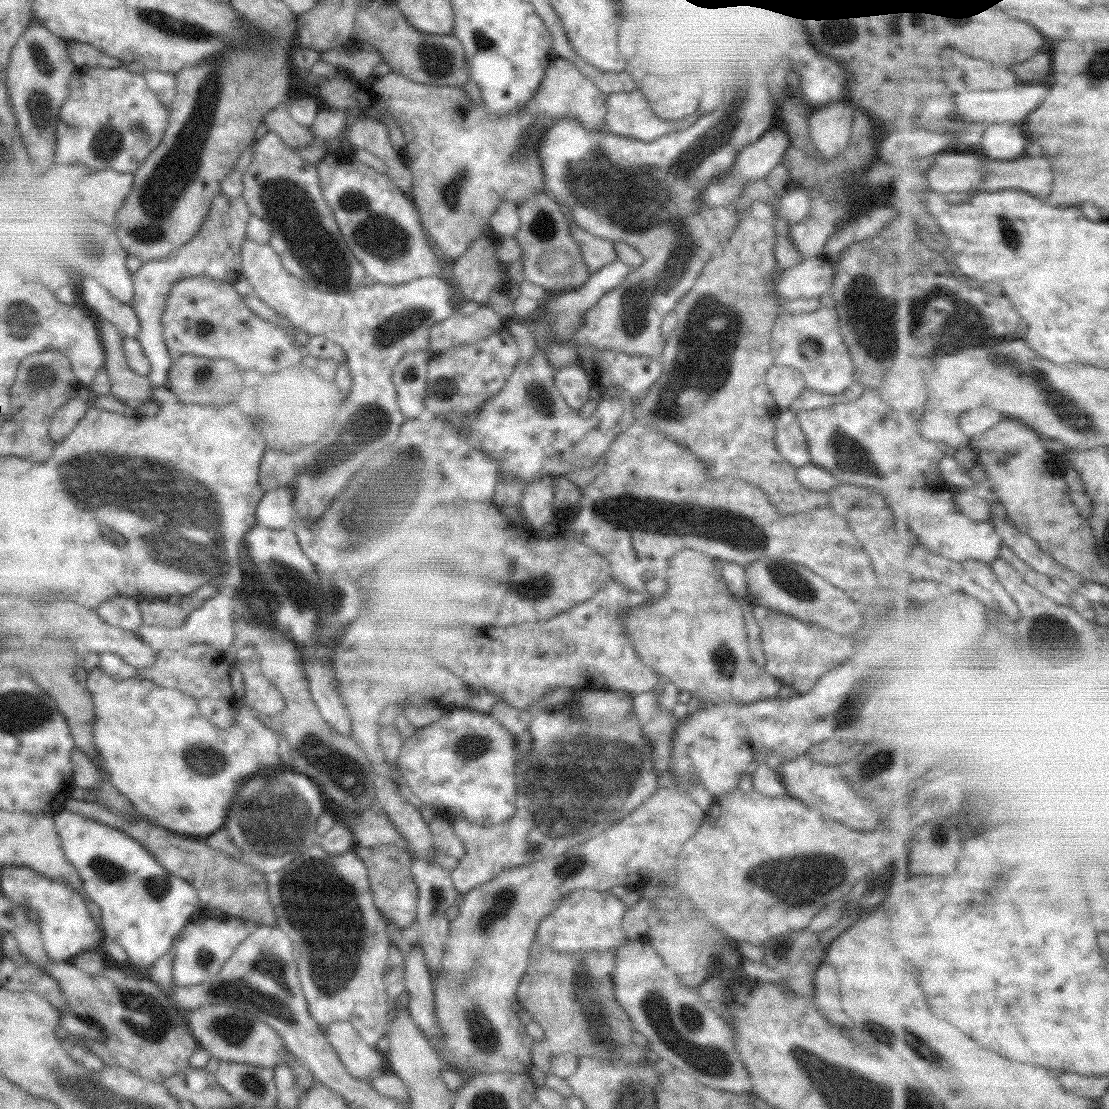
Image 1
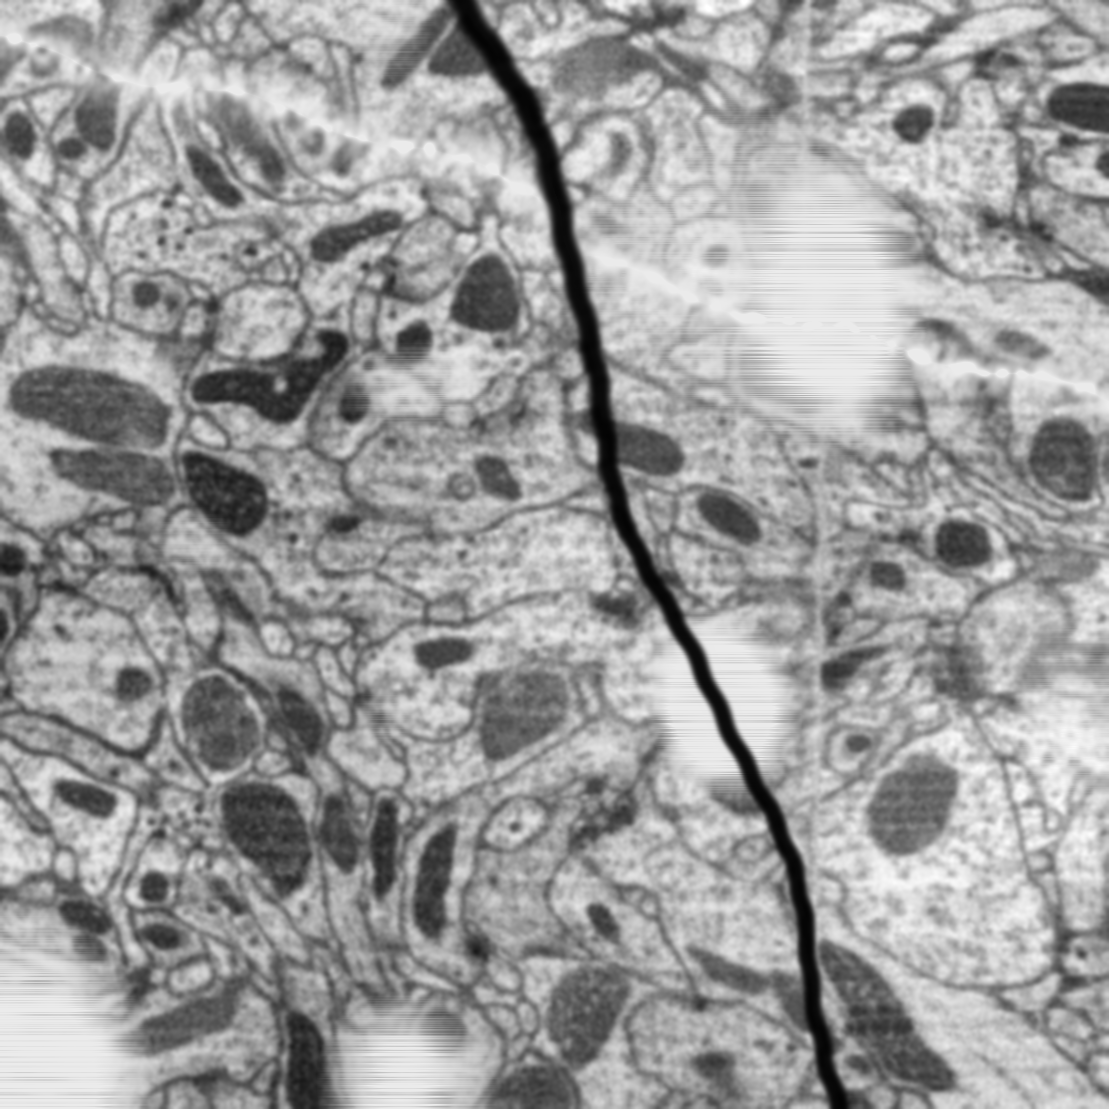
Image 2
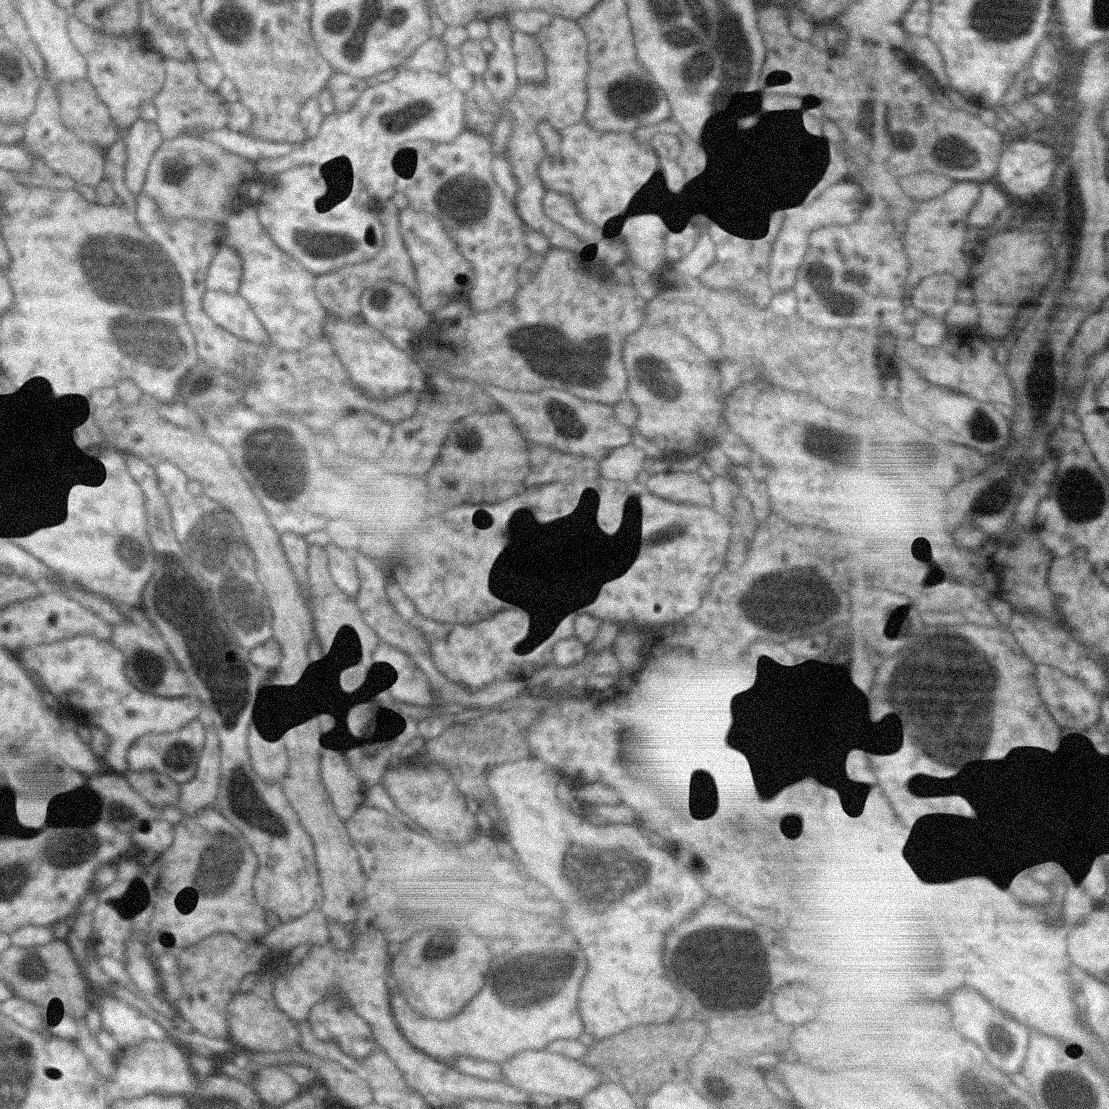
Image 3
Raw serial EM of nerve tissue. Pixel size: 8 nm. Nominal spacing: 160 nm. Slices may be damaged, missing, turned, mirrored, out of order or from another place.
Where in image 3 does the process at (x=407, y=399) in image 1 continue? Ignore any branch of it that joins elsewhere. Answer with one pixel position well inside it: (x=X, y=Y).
(x=340, y=292)

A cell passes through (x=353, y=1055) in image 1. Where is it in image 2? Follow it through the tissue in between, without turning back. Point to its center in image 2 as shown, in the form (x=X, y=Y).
(x=290, y=943)

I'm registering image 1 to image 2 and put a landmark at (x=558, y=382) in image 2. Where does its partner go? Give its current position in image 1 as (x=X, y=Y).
(x=599, y=477)

